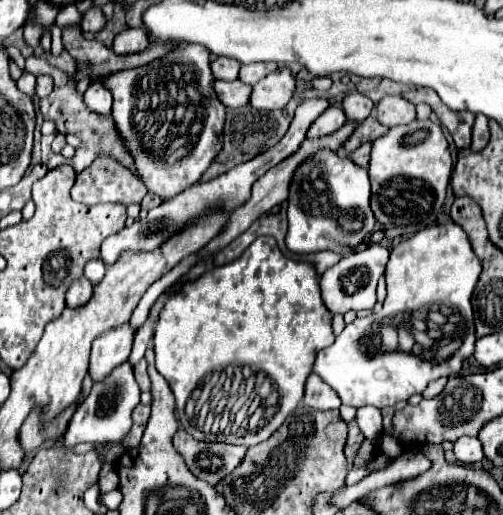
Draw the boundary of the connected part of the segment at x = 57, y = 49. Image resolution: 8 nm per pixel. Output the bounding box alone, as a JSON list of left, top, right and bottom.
[50,23,64,57]

